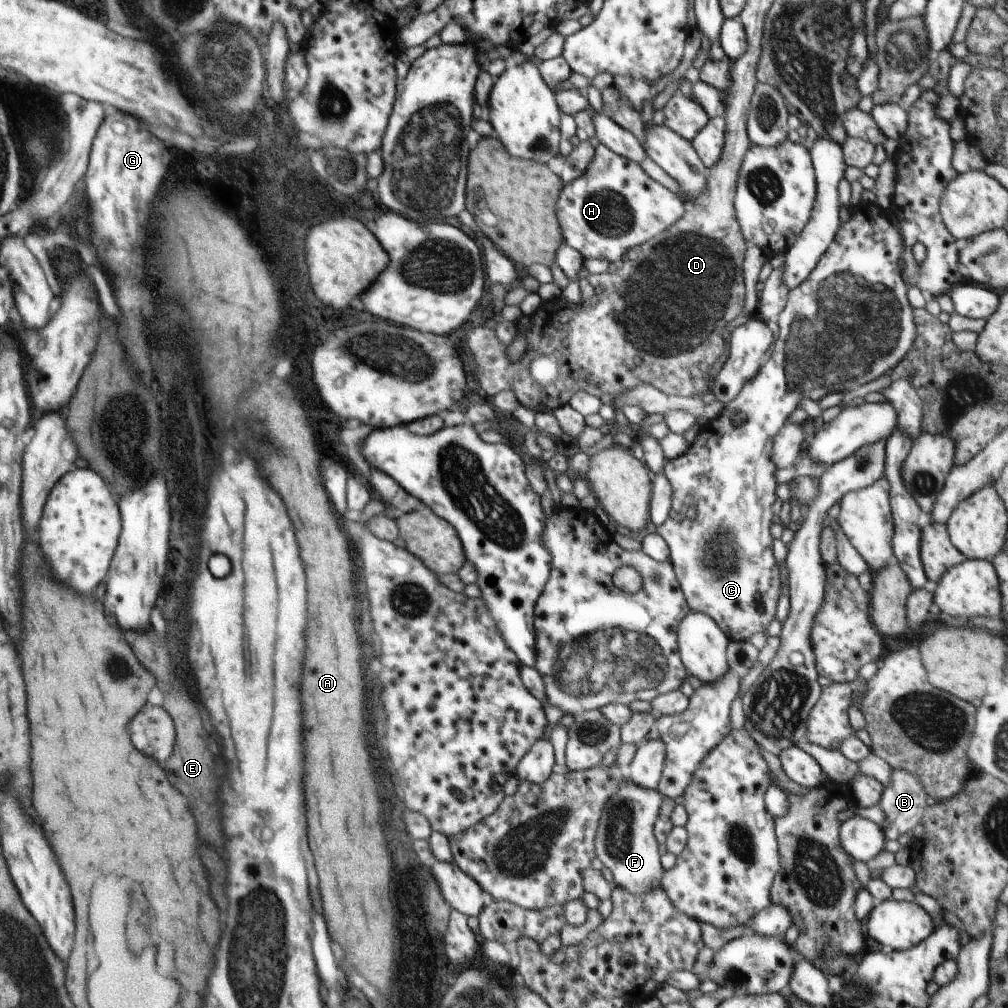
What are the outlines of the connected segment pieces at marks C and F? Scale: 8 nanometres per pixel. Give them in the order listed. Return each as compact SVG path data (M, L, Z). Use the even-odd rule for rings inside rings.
M860 202L857 210L851 215L850 219L847 222L841 223L834 240L823 252L818 264L814 267L811 274L808 275L808 278L798 288L789 290L787 305L777 318L779 328L778 338L776 338L770 359L765 361L759 373L743 386L737 398L725 406L723 413L717 419L708 421L706 426L702 427L696 442L693 442L692 446L689 446L684 454L674 460L667 460L664 465L663 473L670 481L673 497L668 518L660 526L657 526L657 533L662 535L668 543L670 551L669 561L673 564L674 572L678 577L678 582L687 600L689 610L695 613L704 613L712 618L712 620L715 620L720 630L724 631L724 634L730 641L748 641L750 636L754 636L756 632L767 634L766 629L770 622L775 619L776 606L778 598L780 598L780 571L779 564L776 563L774 553L772 553L774 538L771 533L772 517L774 516L774 513L772 513L772 504L776 502L777 494L775 492L779 485L774 475L778 468L771 457L773 453L773 440L777 432L780 432L780 429L788 424L789 416L799 407L802 398L808 397L813 401L820 401L831 392L830 388L832 386L835 386L836 392L844 393L848 391L850 384L864 385L876 380L880 376L896 369L916 342L917 326L913 316L914 308L909 303L907 297L908 289L903 279L901 266L899 265L899 261L905 251L905 242L899 231L899 227L895 227L889 219L891 212L882 214L882 220L880 220L880 213L878 214L879 209L877 204ZM864 208L872 209L872 222L869 221L867 215L862 211ZM690 505L694 505L697 508L697 513L693 519L687 515L687 510L690 508Z
M626 780L619 789L611 796L611 800L603 808L599 825L595 836L596 856L602 861L603 866L613 872L615 885L628 890L635 895L646 894L661 888L661 878L664 868L660 863L659 842L653 833L656 819L660 814L662 794L659 791L648 790L633 784L628 786Z

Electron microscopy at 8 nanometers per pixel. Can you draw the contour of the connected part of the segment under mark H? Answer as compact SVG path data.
M599 143L585 172L563 185L556 208L564 244L578 250L585 260L602 259L620 264L635 246L682 218L687 205L677 193L650 178L641 164Z

